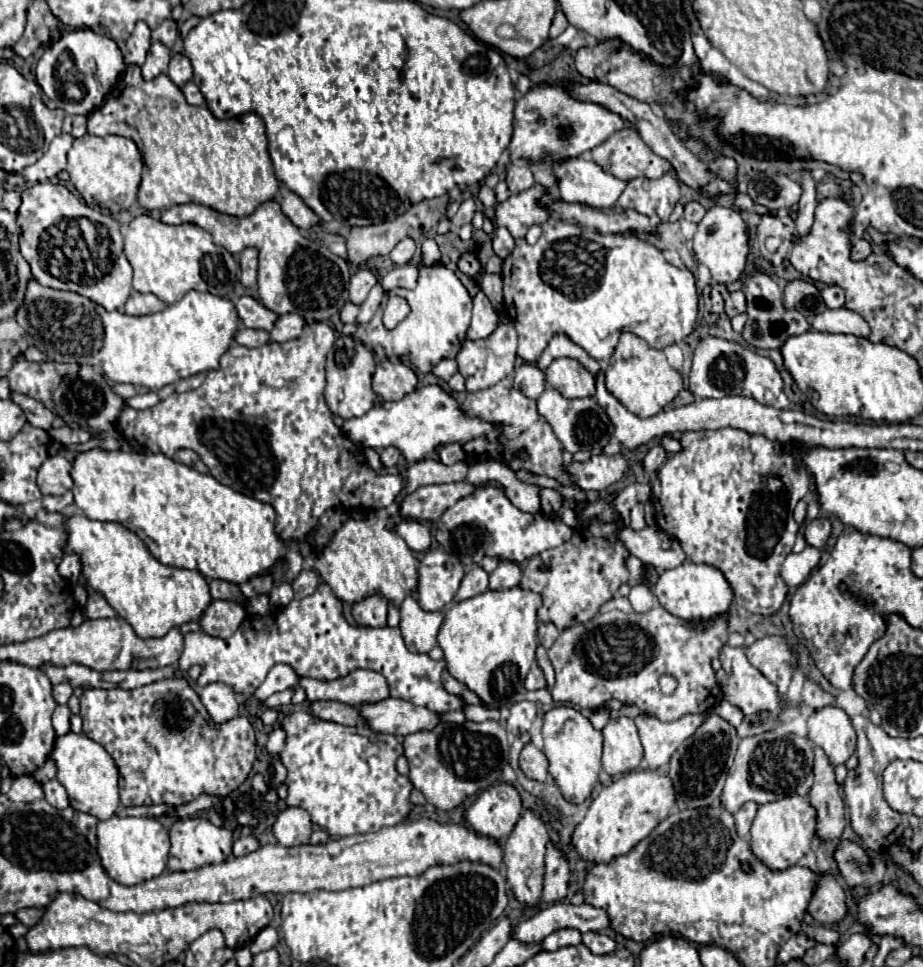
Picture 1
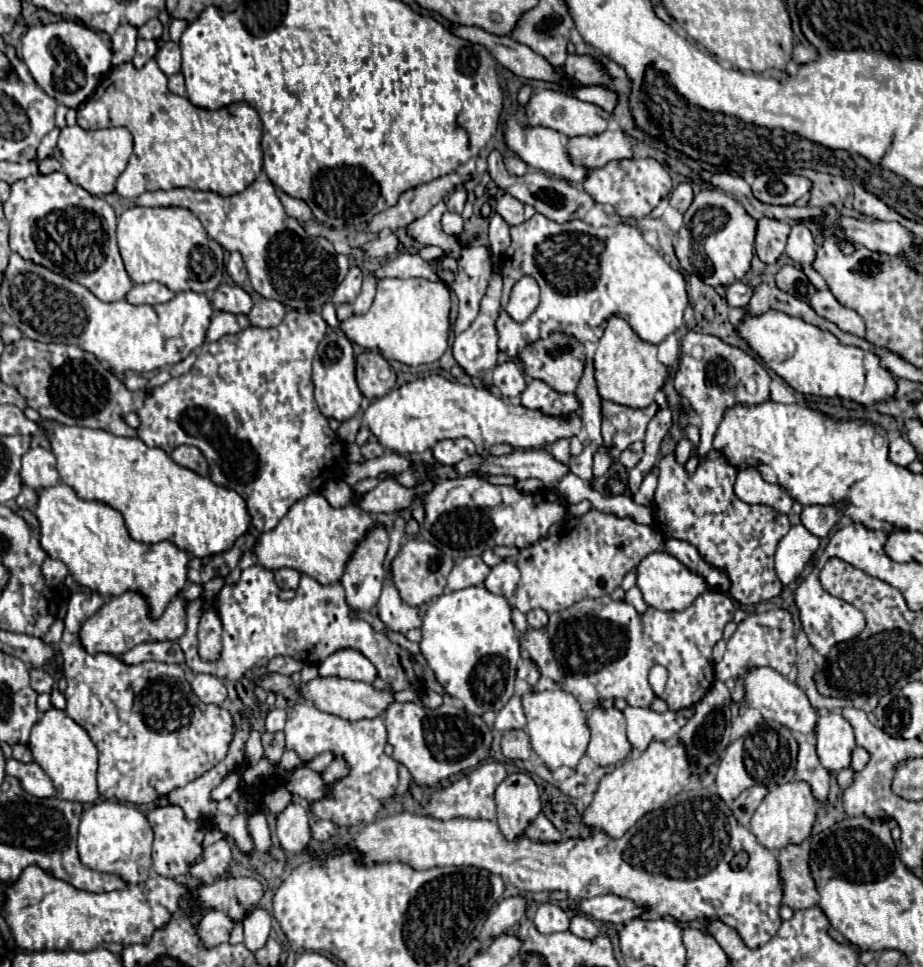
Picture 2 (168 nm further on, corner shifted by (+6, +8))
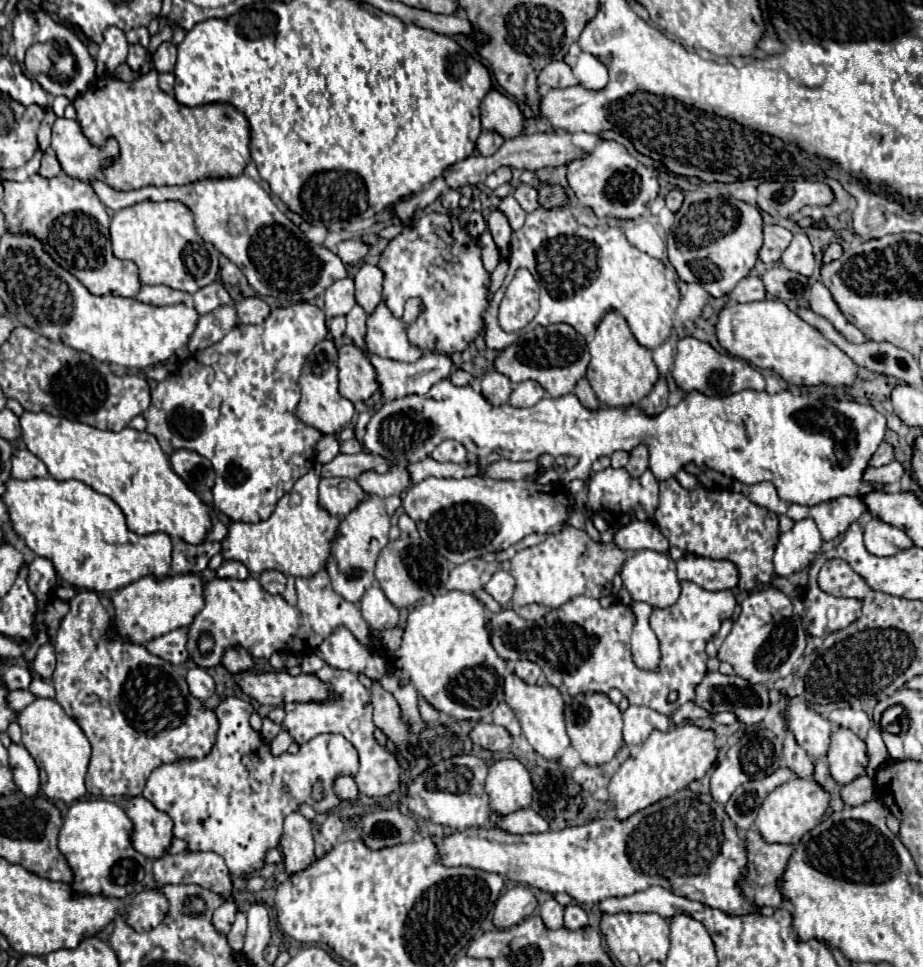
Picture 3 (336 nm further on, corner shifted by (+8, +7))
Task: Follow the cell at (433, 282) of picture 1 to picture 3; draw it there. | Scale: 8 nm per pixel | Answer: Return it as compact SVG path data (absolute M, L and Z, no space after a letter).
M409 298L403 316L395 318L391 310L387 310L387 304L381 300L373 314L369 314L367 318L367 350L381 358L417 362L425 352L419 350L419 346L411 346L407 338L407 326L411 326L411 322L419 318L419 310L423 310L423 302L419 302L419 298Z

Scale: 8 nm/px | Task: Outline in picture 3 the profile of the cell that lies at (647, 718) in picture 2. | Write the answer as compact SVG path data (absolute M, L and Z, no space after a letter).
M629 706L623 714L625 728L623 728L623 738L627 744L643 744L647 736L653 730L667 732L671 728L669 718L665 714L659 714L657 710L645 708L645 706Z

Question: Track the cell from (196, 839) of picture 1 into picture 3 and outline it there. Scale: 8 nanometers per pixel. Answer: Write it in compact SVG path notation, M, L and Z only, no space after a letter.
M143 796L129 798L127 806L129 806L127 814L135 826L133 848L143 856L147 856L149 860L165 856L167 848L175 840L173 820L169 818L169 814L157 810Z

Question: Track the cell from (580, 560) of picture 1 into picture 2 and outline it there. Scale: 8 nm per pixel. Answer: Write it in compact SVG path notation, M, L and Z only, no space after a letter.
M591 509L589 513L563 525L557 535L543 539L533 547L521 549L517 559L521 581L511 605L521 613L537 607L547 613L555 613L581 599L609 595L621 585L623 577L637 567L637 561L653 551L661 551L663 545L665 537L655 525L637 525L635 521L629 521L629 517L619 519Z

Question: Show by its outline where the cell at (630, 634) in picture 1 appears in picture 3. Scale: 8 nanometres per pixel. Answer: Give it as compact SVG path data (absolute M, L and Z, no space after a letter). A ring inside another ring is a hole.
M681 582L681 590L683 592L673 606L663 608L663 610L655 608L651 614L651 628L657 634L659 646L661 646L661 660L659 660L657 670L643 670L633 662L629 640L631 640L631 628L635 624L635 616L633 616L631 608L621 602L615 602L615 604L603 608L599 604L599 600L587 598L587 596L571 598L565 606L547 612L537 622L527 622L527 620L519 618L513 608L505 608L499 614L491 614L489 616L491 642L493 642L495 650L499 652L499 656L505 660L523 660L523 654L525 654L527 660L539 664L547 682L553 684L555 688L559 688L567 702L571 702L571 698L575 698L575 694L607 694L611 688L617 688L629 700L629 704L647 706L665 716L671 716L681 704L695 700L695 688L707 674L705 664L707 664L709 656L705 652L705 646L719 632L721 622L731 618L733 608L737 604L731 590L707 592L699 586L695 586L693 582ZM669 692L679 694L675 702L667 700Z

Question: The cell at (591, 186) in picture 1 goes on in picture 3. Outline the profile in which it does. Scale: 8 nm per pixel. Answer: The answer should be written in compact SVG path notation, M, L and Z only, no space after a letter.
M491 90L481 102L481 124L483 130L495 132L505 140L525 134L525 118L521 110L509 96L497 90Z

